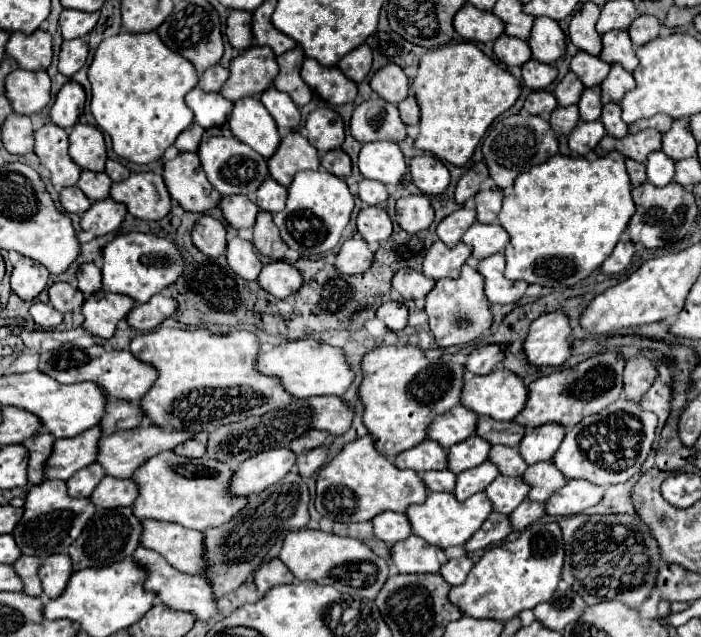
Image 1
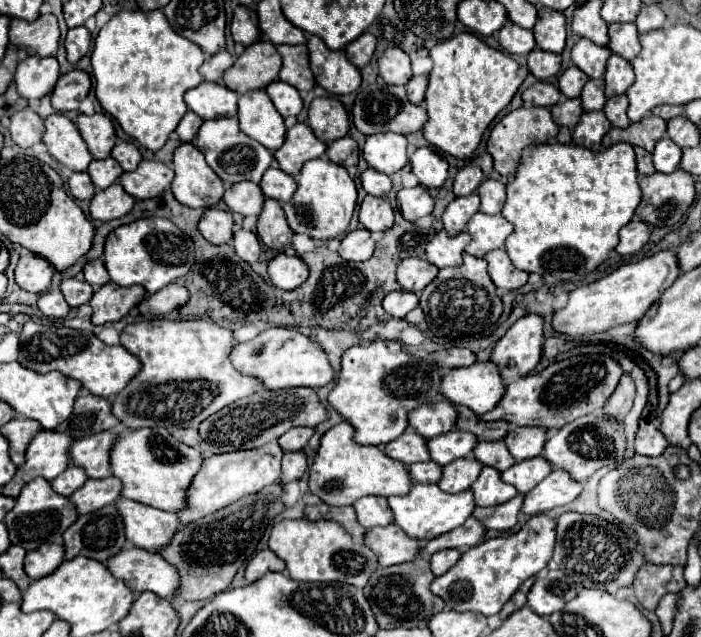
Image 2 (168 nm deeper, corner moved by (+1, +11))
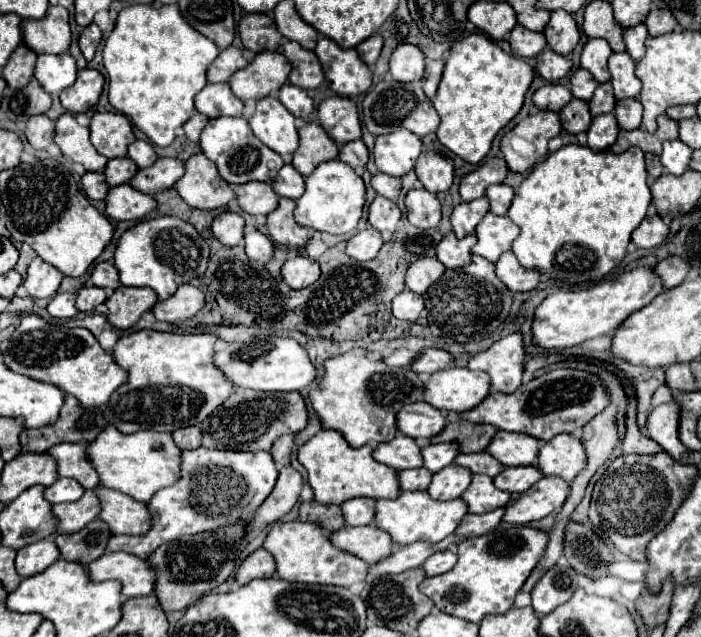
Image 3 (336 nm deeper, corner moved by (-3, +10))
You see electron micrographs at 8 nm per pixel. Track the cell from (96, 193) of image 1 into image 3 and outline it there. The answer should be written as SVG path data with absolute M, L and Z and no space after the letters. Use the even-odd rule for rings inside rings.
M119 157L119 159L109 159L105 165L105 179L109 187L117 187L121 183L127 183L129 177L137 173L137 165L129 157Z

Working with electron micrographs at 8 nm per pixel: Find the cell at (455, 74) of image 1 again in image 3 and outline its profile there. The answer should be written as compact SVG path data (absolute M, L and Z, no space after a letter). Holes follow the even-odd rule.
M473 33L455 41L449 49L443 77L433 101L433 107L441 117L437 139L467 163L483 161L491 149L493 137L519 113L531 81L531 65L505 53L487 35Z

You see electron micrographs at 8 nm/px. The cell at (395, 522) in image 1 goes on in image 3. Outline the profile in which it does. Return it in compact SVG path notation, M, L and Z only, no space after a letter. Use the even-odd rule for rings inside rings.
M369 497L349 499L341 505L347 525L369 525L375 513L375 501Z

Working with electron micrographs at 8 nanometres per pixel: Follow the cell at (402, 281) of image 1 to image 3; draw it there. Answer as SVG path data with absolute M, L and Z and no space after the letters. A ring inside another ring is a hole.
M419 259L413 265L409 265L405 275L405 285L413 293L425 293L441 275L445 267L437 259Z

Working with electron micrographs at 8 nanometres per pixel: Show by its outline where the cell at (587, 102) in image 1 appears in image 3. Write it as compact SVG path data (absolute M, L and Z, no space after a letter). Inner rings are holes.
M601 83L591 101L589 101L589 107L591 107L591 115L597 117L597 115L603 115L603 113L611 113L615 109L615 97L613 97L613 87L611 83Z

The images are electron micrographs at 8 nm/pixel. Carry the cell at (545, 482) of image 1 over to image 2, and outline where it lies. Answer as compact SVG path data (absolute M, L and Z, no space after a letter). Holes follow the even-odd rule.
M537 456L513 464L509 470L501 472L501 480L513 484L521 494L525 494L529 492L529 488L537 486L549 472L551 472L551 464L543 456Z

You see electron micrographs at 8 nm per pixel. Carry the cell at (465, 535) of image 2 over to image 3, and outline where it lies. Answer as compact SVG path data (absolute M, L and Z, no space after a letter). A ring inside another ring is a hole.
M449 535L445 541L437 543L437 545L429 545L427 541L417 541L413 545L403 545L403 547L397 547L395 553L391 557L387 557L385 561L377 563L375 567L369 569L369 573L377 573L377 575L385 575L385 573L403 573L407 569L413 569L413 567L421 567L425 563L427 557L431 557L433 553L441 551L441 549L447 549L451 545L457 545L461 539L453 535Z

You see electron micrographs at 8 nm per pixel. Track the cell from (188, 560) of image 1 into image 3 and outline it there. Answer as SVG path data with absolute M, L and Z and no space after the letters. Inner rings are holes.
M99 487L97 495L101 499L101 519L107 521L115 535L141 535L149 533L149 507L121 495L107 487Z

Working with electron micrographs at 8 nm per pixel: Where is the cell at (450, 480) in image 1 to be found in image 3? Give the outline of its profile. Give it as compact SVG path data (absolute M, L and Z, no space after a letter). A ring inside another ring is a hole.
M419 467L419 469L407 469L407 471L401 471L399 473L399 481L401 481L401 489L403 491L425 491L429 487L433 479L433 473L429 473L425 467Z

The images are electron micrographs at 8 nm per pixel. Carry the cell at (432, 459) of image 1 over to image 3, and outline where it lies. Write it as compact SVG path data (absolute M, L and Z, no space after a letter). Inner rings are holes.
M397 435L393 441L377 445L373 451L373 457L379 463L385 463L397 471L423 467L423 457L421 457L419 445L415 443L415 439L405 437L405 435Z

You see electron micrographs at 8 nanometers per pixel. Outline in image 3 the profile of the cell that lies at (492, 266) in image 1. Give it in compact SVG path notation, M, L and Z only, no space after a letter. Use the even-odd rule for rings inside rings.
M505 251L499 261L495 263L497 277L511 289L511 291L531 291L539 283L539 273L531 269L523 269L513 255L513 251Z

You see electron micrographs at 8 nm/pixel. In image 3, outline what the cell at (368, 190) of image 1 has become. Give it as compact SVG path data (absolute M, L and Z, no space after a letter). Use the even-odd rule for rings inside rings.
M375 173L371 179L371 187L377 191L377 195L383 195L395 201L401 193L401 179L385 175L385 173Z

